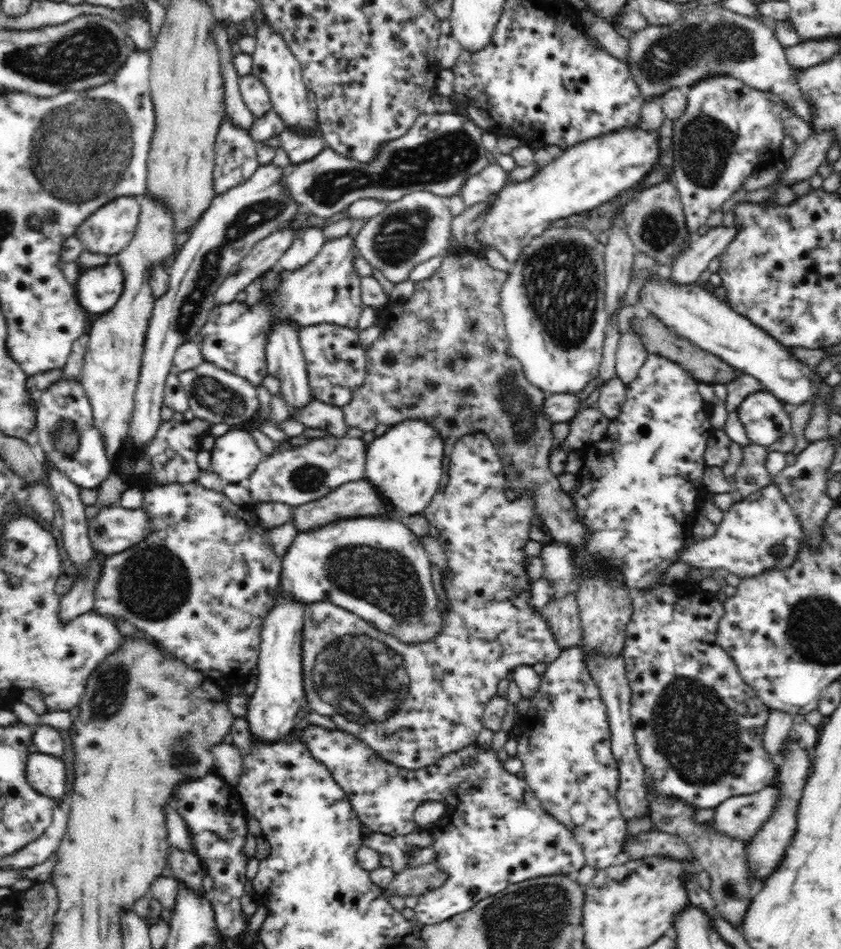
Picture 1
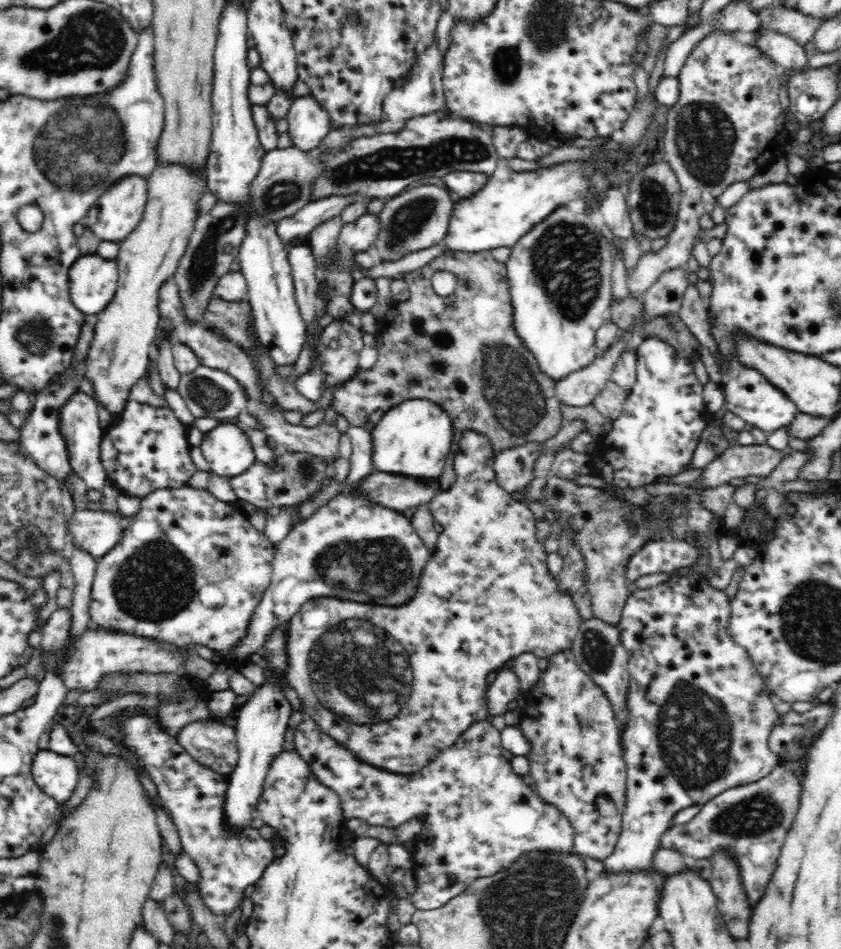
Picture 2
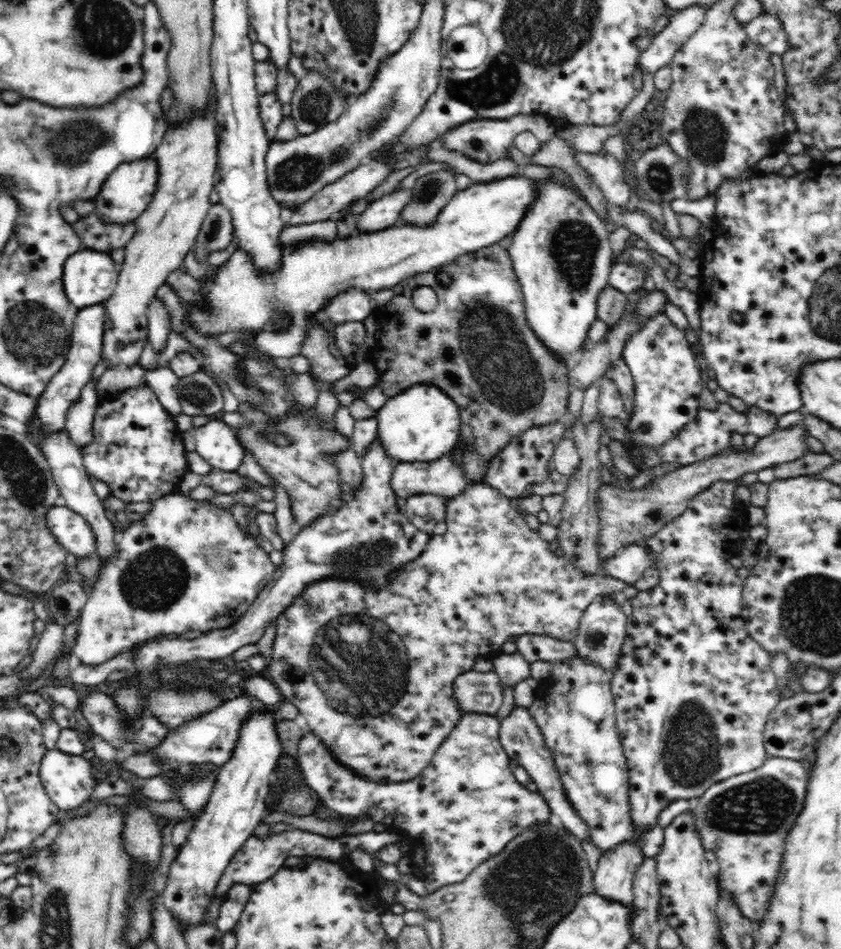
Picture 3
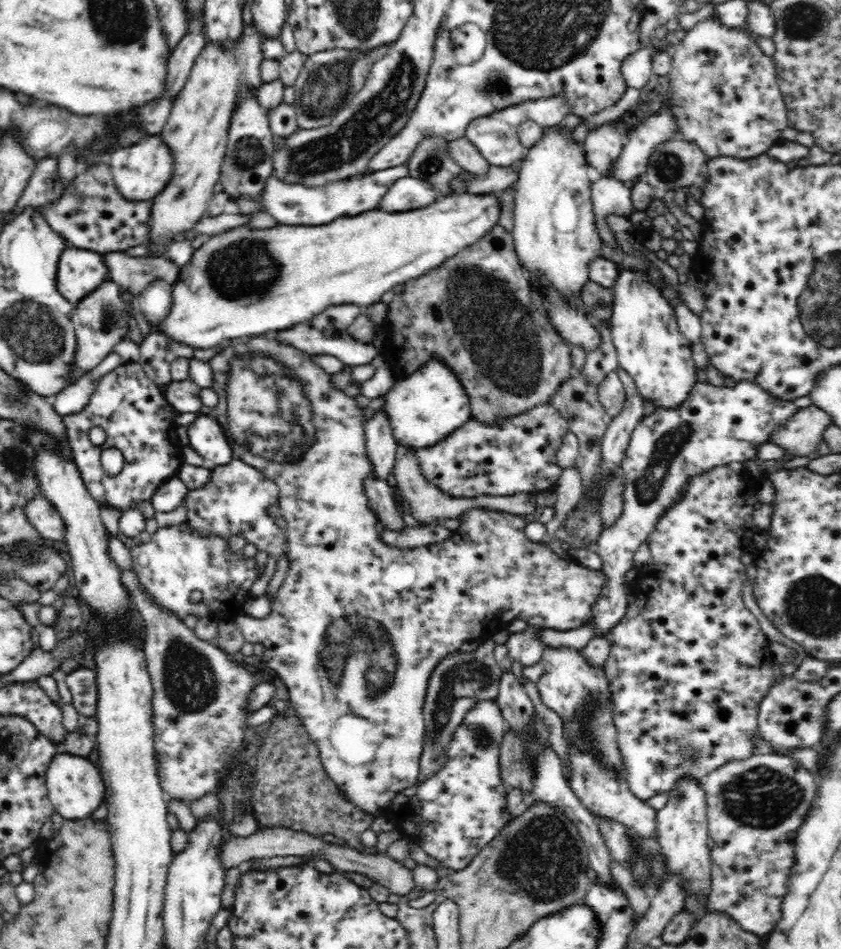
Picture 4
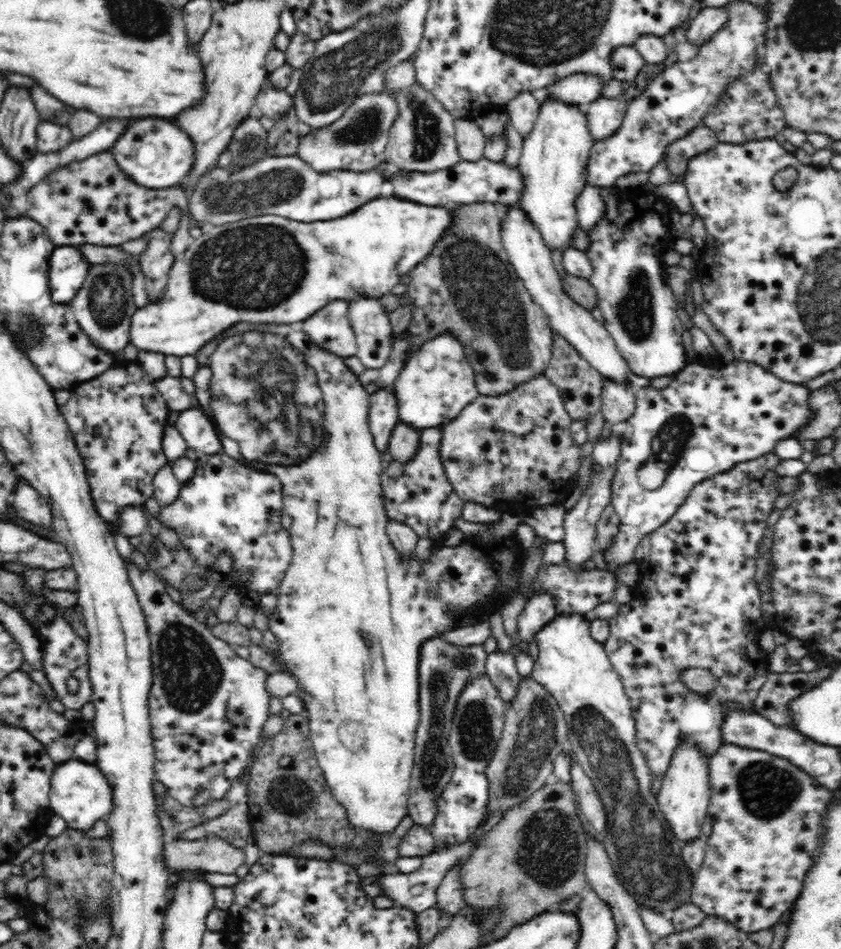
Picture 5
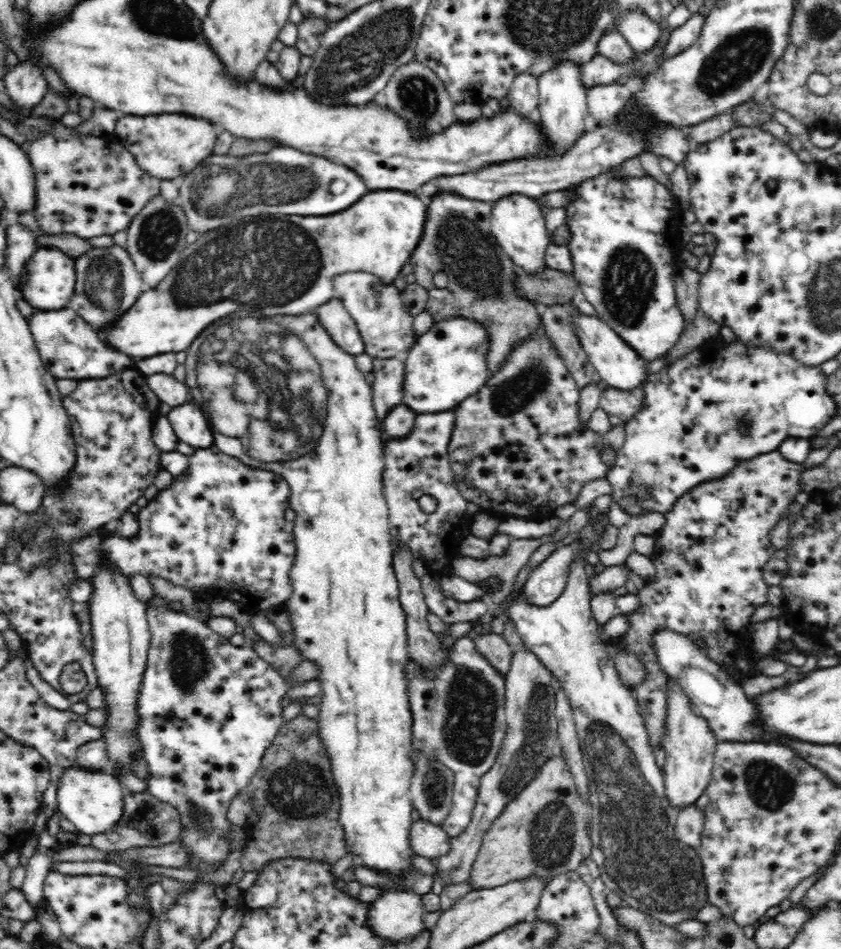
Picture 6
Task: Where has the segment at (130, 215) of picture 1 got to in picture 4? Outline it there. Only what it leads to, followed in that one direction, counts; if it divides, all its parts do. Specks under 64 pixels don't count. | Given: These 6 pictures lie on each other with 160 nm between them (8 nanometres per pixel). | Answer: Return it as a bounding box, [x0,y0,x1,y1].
[109,134,174,202]

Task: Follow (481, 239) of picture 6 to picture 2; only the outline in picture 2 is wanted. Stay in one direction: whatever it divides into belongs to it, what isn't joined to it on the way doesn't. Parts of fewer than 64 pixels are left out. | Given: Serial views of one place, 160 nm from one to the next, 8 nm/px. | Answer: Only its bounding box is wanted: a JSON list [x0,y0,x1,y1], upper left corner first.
[333,250,564,492]

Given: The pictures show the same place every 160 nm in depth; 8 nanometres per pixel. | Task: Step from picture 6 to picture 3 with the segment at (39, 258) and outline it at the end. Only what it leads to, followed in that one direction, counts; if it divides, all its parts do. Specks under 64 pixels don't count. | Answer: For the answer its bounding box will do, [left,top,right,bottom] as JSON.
[63,248,119,309]

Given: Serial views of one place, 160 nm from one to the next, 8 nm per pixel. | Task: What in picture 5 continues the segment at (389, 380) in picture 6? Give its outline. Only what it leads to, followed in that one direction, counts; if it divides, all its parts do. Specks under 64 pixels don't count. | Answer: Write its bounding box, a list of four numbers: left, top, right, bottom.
[368,388,399,452]

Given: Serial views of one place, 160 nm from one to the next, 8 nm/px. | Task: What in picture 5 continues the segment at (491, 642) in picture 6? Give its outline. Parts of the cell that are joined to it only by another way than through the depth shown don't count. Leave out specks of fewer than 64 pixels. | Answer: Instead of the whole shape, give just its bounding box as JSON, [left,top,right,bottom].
[486,651,521,706]

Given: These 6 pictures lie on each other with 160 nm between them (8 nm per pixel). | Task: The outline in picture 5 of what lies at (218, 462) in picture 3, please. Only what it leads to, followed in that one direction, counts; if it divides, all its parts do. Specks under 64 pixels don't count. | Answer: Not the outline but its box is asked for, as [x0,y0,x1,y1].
[175,406,222,454]

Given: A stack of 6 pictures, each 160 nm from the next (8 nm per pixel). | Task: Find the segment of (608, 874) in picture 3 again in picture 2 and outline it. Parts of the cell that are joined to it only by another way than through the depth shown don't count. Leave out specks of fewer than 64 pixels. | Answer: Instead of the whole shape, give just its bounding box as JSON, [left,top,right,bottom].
[603,500,780,873]

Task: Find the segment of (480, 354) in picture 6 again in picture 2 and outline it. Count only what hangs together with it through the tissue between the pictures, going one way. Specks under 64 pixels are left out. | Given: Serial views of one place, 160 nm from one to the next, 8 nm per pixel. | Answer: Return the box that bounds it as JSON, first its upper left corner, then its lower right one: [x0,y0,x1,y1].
[371,398,453,482]

